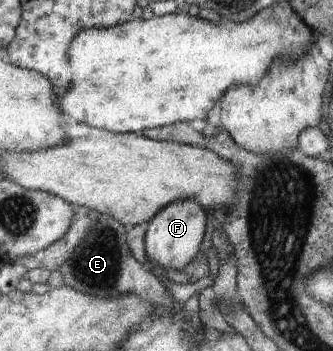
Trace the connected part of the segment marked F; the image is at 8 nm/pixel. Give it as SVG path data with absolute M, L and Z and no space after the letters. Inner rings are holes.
M178 199L162 207L146 226L144 247L150 263L162 269L173 268L180 272L190 264L200 252L200 245L206 235L208 215L194 199Z

